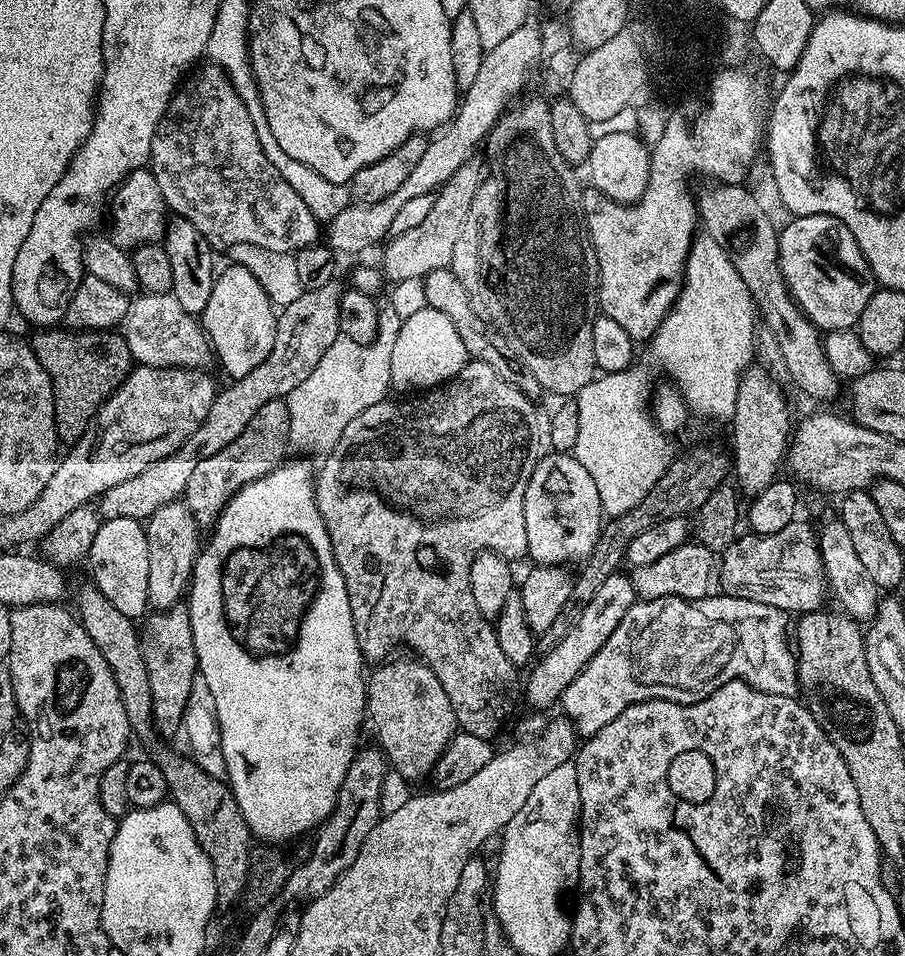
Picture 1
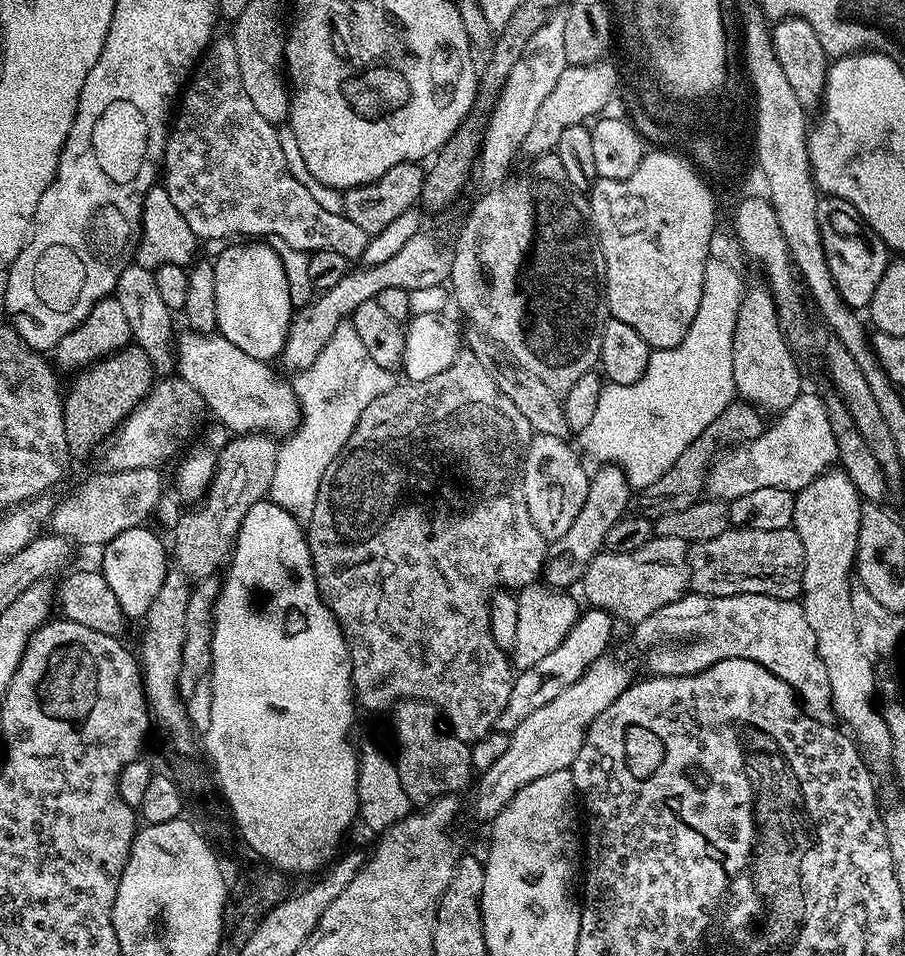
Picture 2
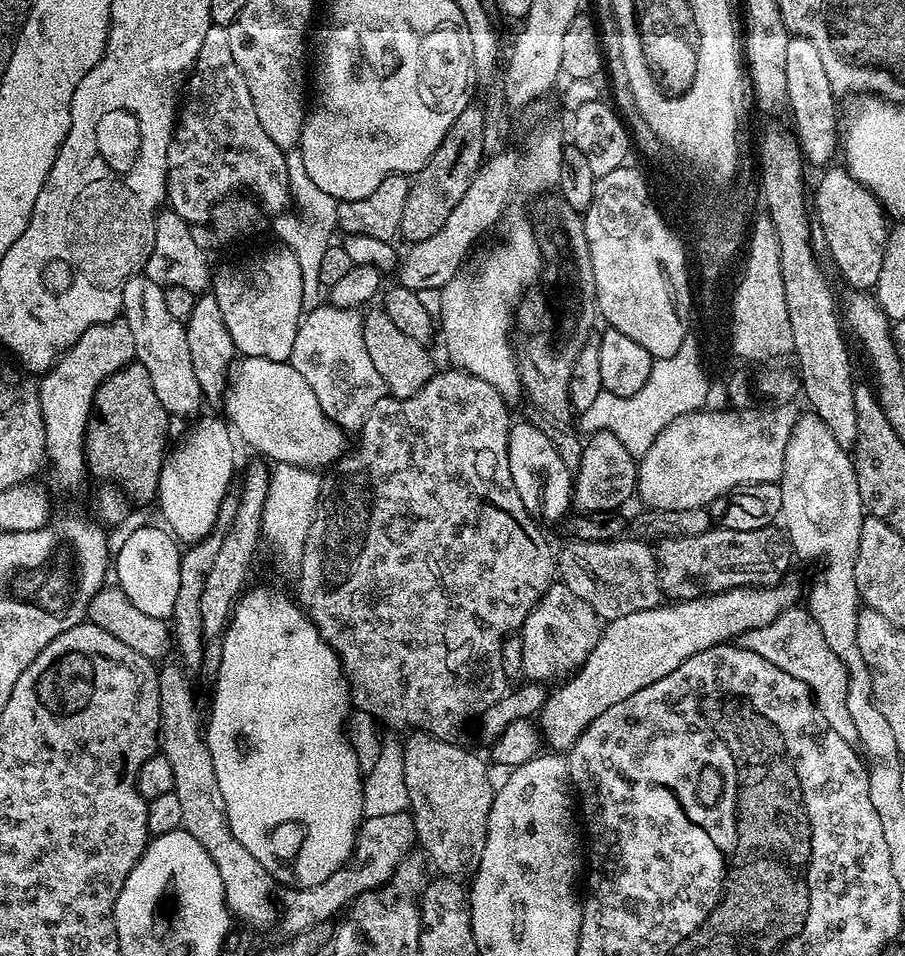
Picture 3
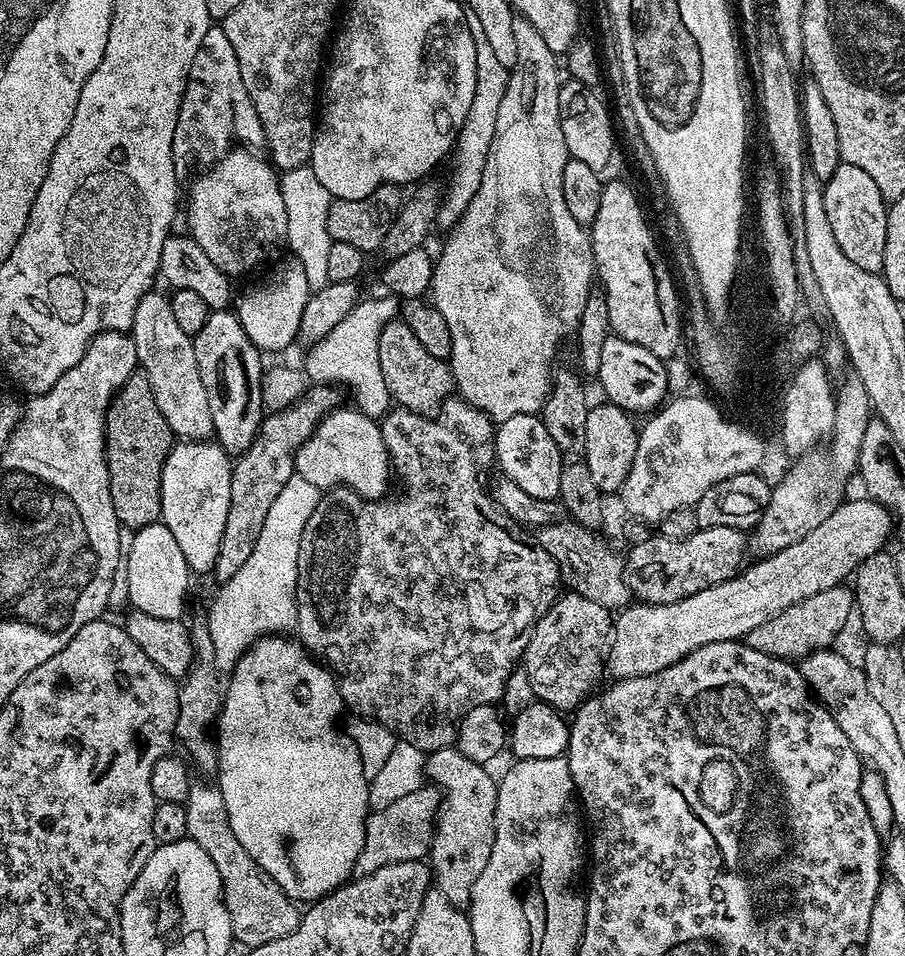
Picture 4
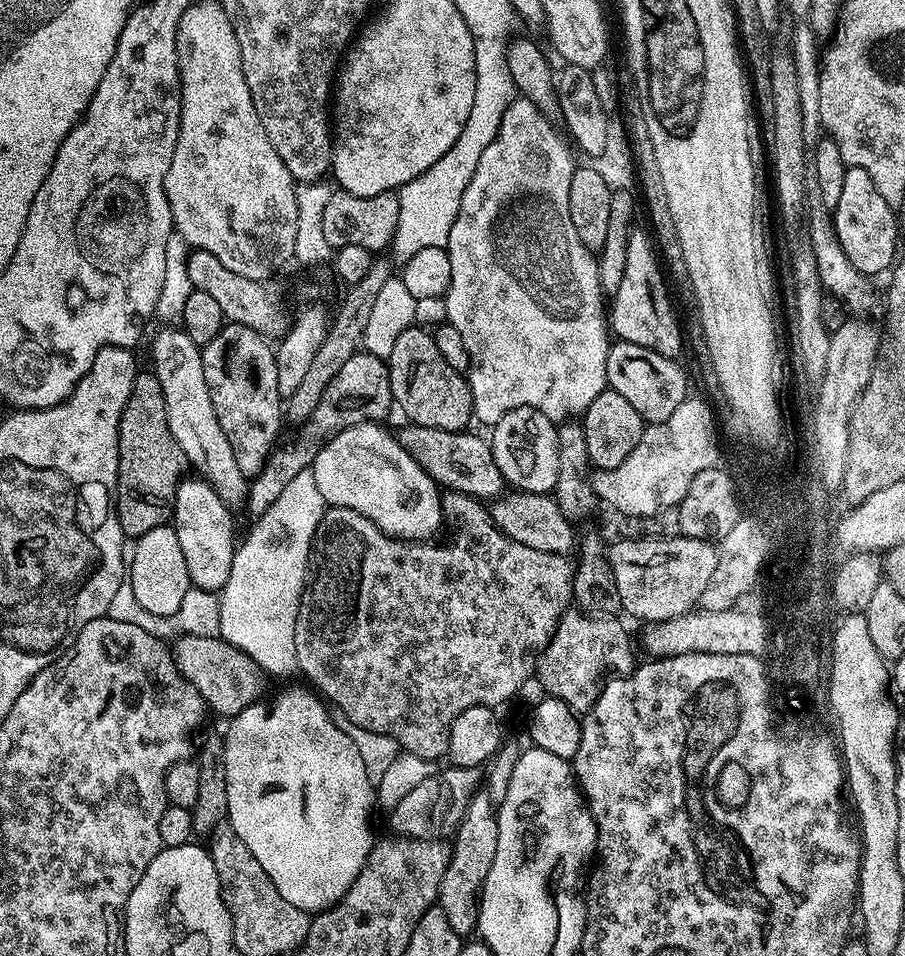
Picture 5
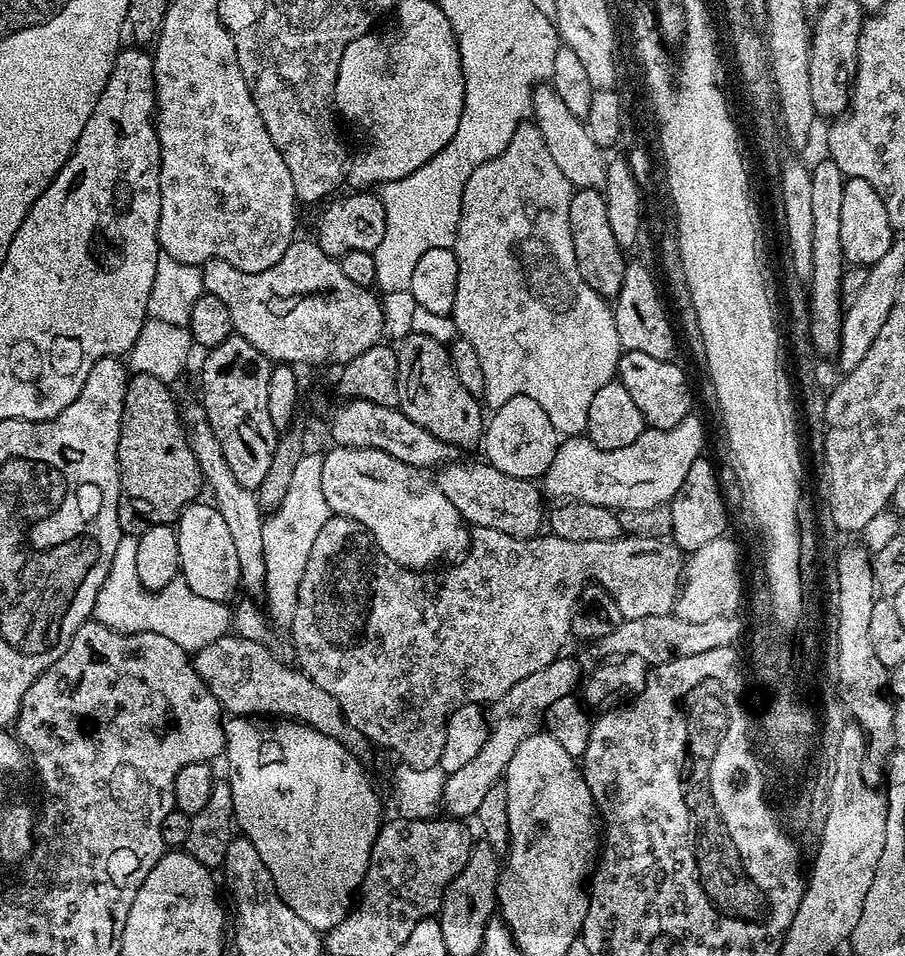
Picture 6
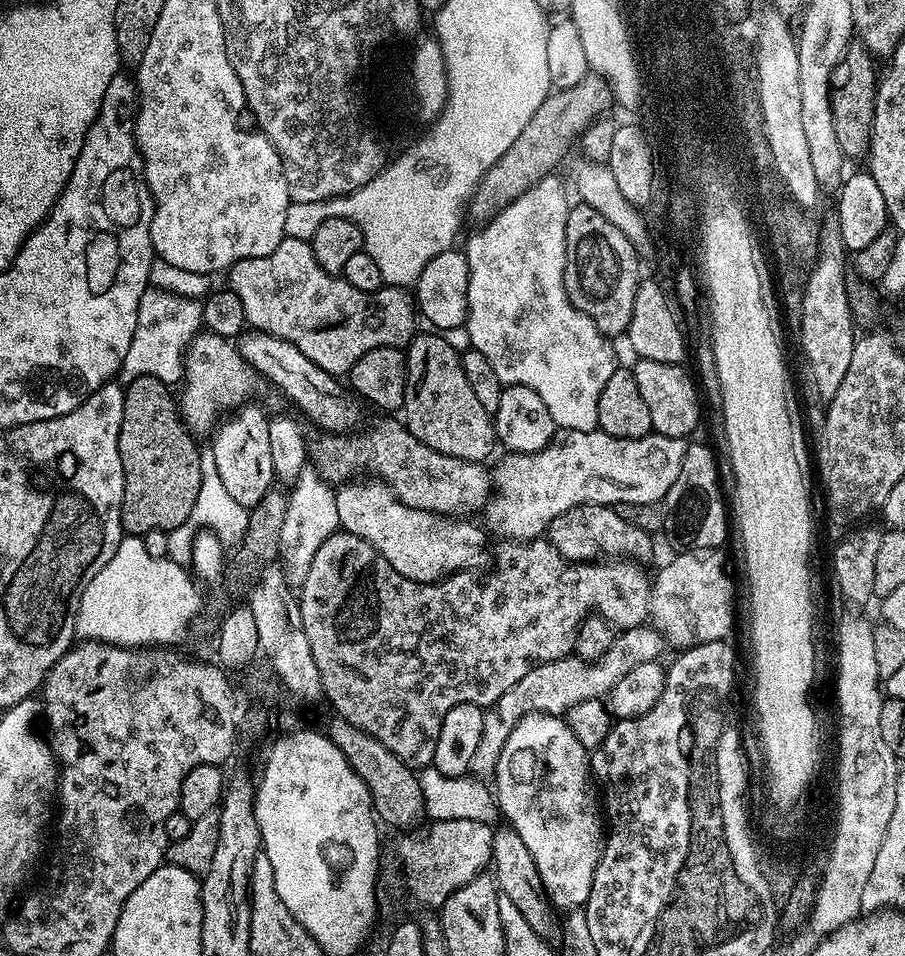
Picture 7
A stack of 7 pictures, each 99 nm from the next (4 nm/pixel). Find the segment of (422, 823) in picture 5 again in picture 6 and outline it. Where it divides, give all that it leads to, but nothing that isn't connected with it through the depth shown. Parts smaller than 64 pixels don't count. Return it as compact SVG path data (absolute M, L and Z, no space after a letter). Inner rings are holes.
M558 658L550 662L550 666L522 678L522 682L514 682L514 686L506 690L506 694L487 705L488 733L486 740L482 742L482 748L478 750L478 754L474 754L474 758L470 758L470 762L466 762L466 766L445 775L442 808L443 811L448 811L445 813L449 817L475 817L490 786L502 780L510 758L514 756L514 750L525 737L531 736L541 727L546 710L550 710L550 706L554 706L558 698L566 698L577 691L582 680L580 668L574 661L564 659Z

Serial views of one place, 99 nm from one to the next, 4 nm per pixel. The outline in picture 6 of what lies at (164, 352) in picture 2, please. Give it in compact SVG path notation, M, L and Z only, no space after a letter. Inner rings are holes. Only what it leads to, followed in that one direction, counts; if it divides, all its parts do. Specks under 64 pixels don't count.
M203 407L185 409L184 420L190 425L188 433L191 448L198 458L199 468L203 472L207 491L212 491L211 499L214 507L220 511L220 520L230 526L230 538L238 553L238 566L240 567L240 588L243 591L264 592L266 582L266 558L262 550L262 530L265 517L260 511L260 504L256 500L256 493L251 488L242 486L227 465L226 456L222 452L217 438L214 437L213 428L210 426Z

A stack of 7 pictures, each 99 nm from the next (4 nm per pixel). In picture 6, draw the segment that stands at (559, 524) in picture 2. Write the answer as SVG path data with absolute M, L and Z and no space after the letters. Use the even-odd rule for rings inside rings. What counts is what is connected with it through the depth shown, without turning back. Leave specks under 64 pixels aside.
M515 396L487 417L482 437L483 459L493 464L502 474L535 481L543 477L556 453L558 433L550 422L546 410L534 398Z

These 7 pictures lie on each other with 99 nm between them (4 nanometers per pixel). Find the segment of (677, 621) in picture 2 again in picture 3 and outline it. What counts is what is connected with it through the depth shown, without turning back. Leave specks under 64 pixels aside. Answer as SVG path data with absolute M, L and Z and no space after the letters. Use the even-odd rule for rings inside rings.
M793 606L766 626L758 626L752 630L746 630L738 637L741 648L750 650L754 654L762 654L766 662L774 662L778 670L786 670L786 674L794 674L804 685L812 691L812 699L815 700L822 718L830 722L830 726L840 737L846 738L846 742L855 745L858 741L858 729L850 718L850 710L846 708L846 686L848 675L846 666L830 650L826 638L822 638L822 630L818 630L818 622L809 614L807 607Z

